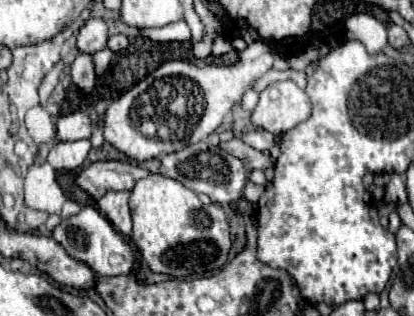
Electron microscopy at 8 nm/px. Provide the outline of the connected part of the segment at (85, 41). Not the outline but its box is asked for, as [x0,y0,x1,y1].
[77,17,109,55]

